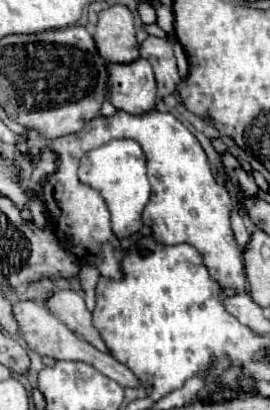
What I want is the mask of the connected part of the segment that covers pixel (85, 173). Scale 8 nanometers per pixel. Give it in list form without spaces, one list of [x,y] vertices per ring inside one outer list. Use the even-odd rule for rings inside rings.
[[[112,139],[110,143],[88,151],[80,159],[78,177],[82,183],[94,185],[106,199],[112,213],[112,229],[122,237],[136,233],[142,227],[142,209],[150,199],[150,183],[146,177],[146,159],[140,145],[134,139]]]

